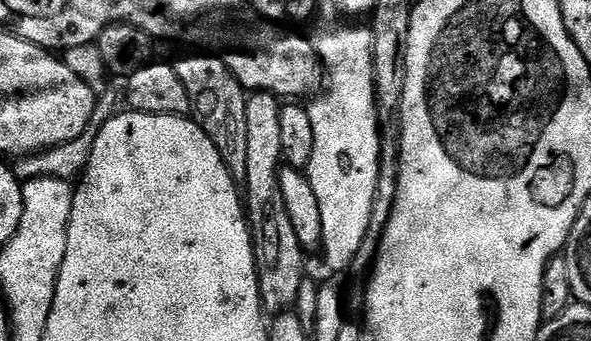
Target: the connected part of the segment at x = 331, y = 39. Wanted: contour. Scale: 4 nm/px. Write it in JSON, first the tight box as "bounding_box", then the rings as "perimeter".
{"bounding_box":[304,26,382,271],"perimeter":[[[338,26],[313,35],[314,51],[324,67],[324,89],[309,103],[316,148],[304,171],[320,203],[324,223],[320,254],[345,271],[360,252],[372,216],[372,200],[380,176],[382,127],[374,91],[374,32],[362,26]]]}

